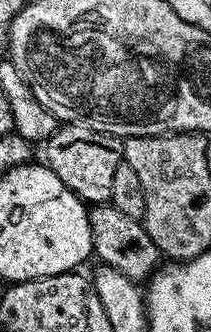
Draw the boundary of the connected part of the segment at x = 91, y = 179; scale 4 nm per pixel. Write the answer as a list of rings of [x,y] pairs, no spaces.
[[[62,124],[59,125],[57,132],[44,143],[44,150],[46,150],[44,162],[52,172],[56,172],[56,176],[60,176],[60,180],[64,180],[64,184],[68,184],[68,188],[72,192],[78,194],[83,202],[87,204],[106,204],[110,202],[112,196],[112,180],[116,180],[116,168],[124,161],[122,156],[123,145],[123,139],[115,138],[112,134],[96,132],[87,126]]]

